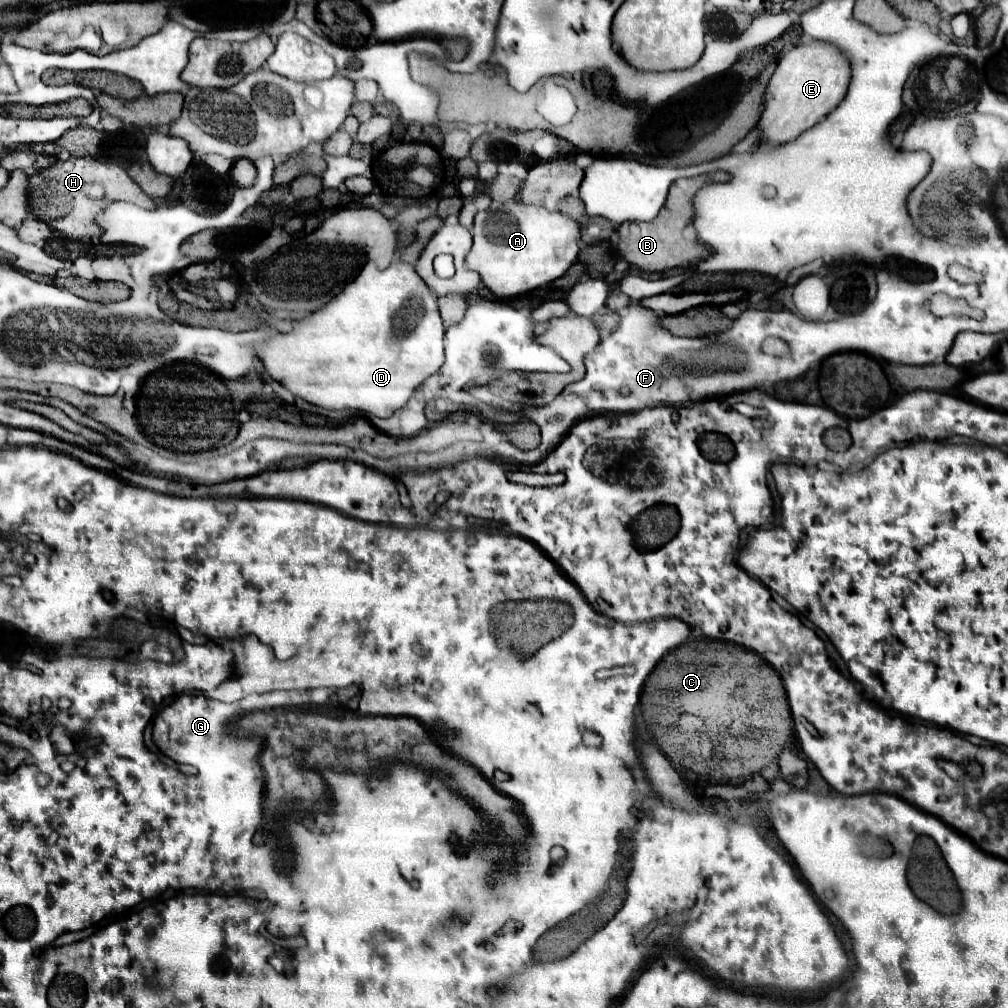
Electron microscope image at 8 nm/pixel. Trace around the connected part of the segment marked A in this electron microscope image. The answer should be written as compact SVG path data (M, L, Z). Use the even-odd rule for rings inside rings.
M507 202L495 210L479 212L471 232L473 248L467 254L467 264L479 272L483 284L499 298L551 284L575 264L581 250L581 224L577 220L523 202Z

